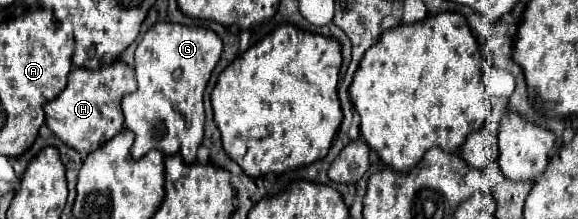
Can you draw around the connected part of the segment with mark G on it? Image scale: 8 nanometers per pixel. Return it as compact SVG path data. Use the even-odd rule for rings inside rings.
M155 23L139 41L135 49L135 75L137 75L137 91L123 97L123 115L129 131L135 133L135 143L131 147L131 155L141 159L147 151L159 149L165 155L181 155L187 165L195 163L197 149L203 141L203 91L207 81L221 57L223 43L215 35L215 31L205 27L185 27L179 23Z

